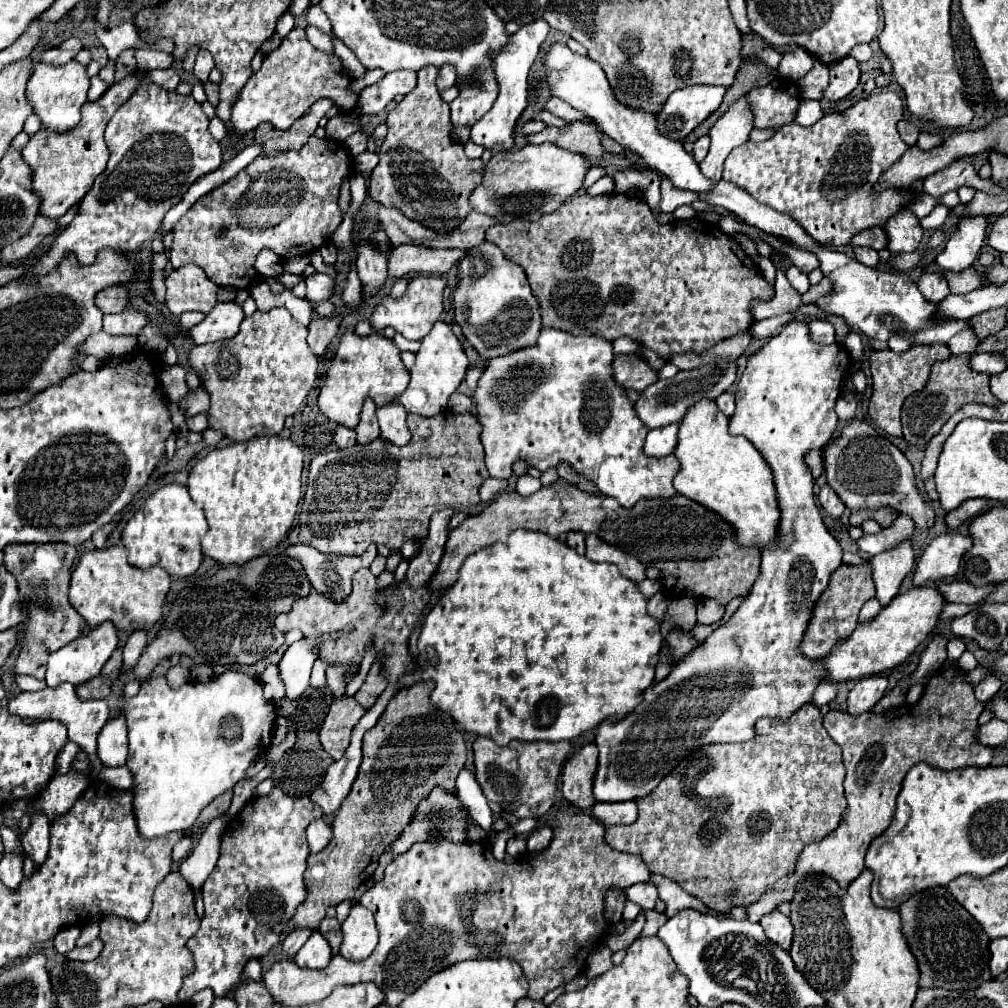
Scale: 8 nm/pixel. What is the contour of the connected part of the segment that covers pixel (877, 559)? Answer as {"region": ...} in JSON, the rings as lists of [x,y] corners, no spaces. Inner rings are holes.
{"region":[[[902,539],[892,549],[878,553],[870,559],[862,559],[856,554],[844,552],[842,562],[849,565],[868,563],[872,567],[872,579],[876,585],[876,597],[882,605],[888,605],[892,597],[898,595],[898,587],[902,579],[914,569],[914,549],[912,539]]]}

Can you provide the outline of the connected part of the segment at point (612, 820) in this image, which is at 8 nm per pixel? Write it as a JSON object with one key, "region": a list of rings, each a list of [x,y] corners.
{"region":[[[634,801],[596,803],[592,807],[592,817],[596,817],[602,825],[630,825],[636,821],[638,811]]]}

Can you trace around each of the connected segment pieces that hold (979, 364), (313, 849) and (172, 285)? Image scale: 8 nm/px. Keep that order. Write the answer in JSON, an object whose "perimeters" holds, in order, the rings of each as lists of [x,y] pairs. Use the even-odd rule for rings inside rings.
{"perimeters":[[[[976,353],[970,359],[970,367],[976,373],[994,375],[994,373],[1002,373],[1006,369],[1006,363],[1002,357],[994,357],[992,353]]],[[[322,819],[318,821],[312,821],[306,829],[306,839],[308,839],[308,847],[310,847],[310,853],[318,853],[322,851],[328,841],[332,837],[332,831],[330,831],[330,825],[324,823]]],[[[184,265],[174,269],[166,277],[166,307],[174,315],[180,315],[186,311],[200,311],[206,315],[216,305],[216,291],[218,291],[218,285],[214,285],[200,267]]]]}

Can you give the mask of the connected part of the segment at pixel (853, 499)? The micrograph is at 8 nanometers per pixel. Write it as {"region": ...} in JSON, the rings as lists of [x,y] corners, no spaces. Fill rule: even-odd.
{"region":[[[850,421],[844,425],[842,435],[824,449],[824,469],[828,485],[838,493],[842,503],[852,509],[884,507],[892,505],[898,513],[906,513],[914,519],[916,529],[928,529],[934,523],[934,509],[920,497],[914,485],[914,471],[904,453],[894,447],[886,437],[866,421]]]}

